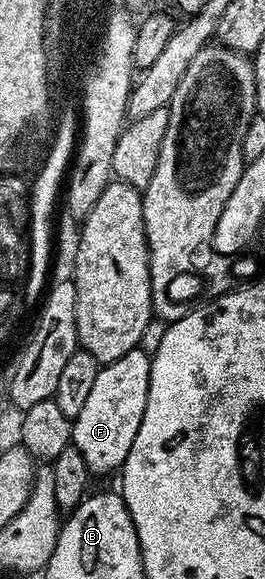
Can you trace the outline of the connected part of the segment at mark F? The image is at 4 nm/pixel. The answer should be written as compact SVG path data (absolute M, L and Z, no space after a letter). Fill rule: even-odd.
M143 346L135 347L130 349L130 353L122 353L118 361L103 364L90 389L86 406L76 419L71 420L71 446L82 453L93 476L119 472L130 453L130 445L134 445L138 425L142 425L150 385L152 357L144 350Z

